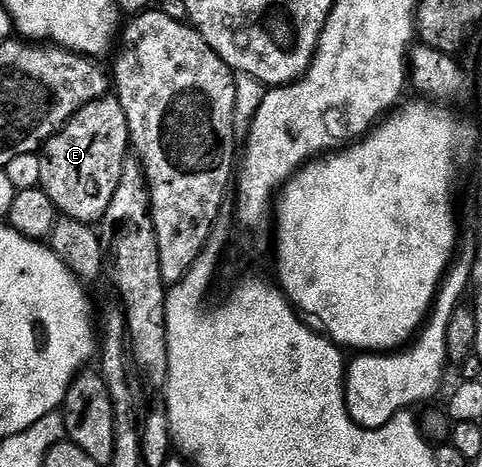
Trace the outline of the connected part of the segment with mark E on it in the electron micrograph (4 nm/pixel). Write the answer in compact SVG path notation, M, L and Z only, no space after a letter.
M118 97L98 98L80 108L78 112L64 124L53 137L41 148L41 180L39 186L53 200L56 211L60 215L76 218L78 222L95 224L102 219L105 208L109 208L109 200L113 200L113 192L117 192L117 180L121 180L121 168L129 156L131 133L125 116L125 108L121 108Z

